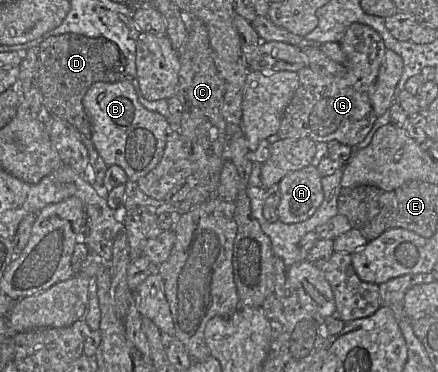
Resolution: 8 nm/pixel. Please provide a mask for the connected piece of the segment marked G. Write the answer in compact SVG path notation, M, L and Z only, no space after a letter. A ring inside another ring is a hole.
M353 23L339 44L347 58L345 75L323 74L310 67L298 71L298 87L285 109L278 131L281 139L306 138L316 143L337 141L355 147L372 129L378 117L374 113L371 97L387 50L385 43L380 34L370 26Z

